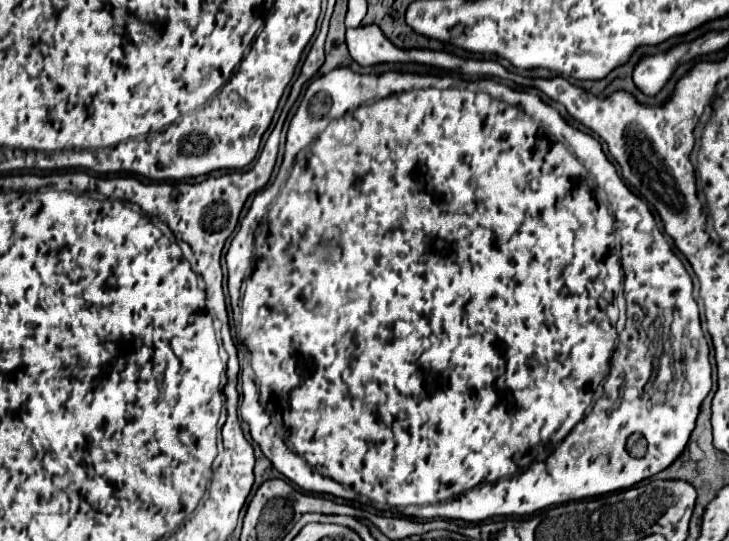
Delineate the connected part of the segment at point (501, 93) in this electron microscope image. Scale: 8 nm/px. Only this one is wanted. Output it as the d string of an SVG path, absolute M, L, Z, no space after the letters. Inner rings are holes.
M347 66L335 68L329 74L319 74L318 71L314 78L307 90L303 86L301 93L305 94L299 96L286 118L272 175L278 174L280 165L280 171L290 171L295 158L297 164L293 166L283 188L277 192L277 196L274 195L273 204L272 199L268 200L267 188L261 190L261 202L260 191L249 196L241 210L241 222L238 223L240 226L238 225L226 240L220 260L231 334L235 344L239 344L237 349L242 380L241 418L249 424L248 427L244 423L242 430L254 447L254 454L255 446L261 448L261 452L288 481L307 490L307 493L330 495L347 501L363 496L389 506L421 506L447 502L445 514L441 518L457 518L473 523L486 521L493 516L525 516L551 504L563 504L571 500L603 496L615 490L627 490L637 482L665 470L683 452L689 434L695 428L699 406L711 390L709 346L701 330L691 276L683 268L681 260L673 254L665 236L659 232L645 200L633 194L617 176L615 166L607 160L599 141L572 127L539 95L515 92L493 79L479 82L465 80L449 73L357 74ZM517 94L525 98L525 104L519 104ZM621 284L625 284L625 298L629 298L629 302L635 302L631 298L641 298L643 318L651 316L659 324L659 328L663 328L663 336L667 336L653 386L655 392L653 398L649 398L651 408L647 412L633 412L633 402L625 400L621 404L623 408L615 408L620 400L619 396L622 396L624 381L618 384L620 387L612 388L614 376L610 372L603 386L604 396L596 401L589 414L585 414L597 386L609 372L609 360L617 340L615 324L619 316L613 296L621 290ZM633 432L641 432L649 442L647 454L643 458L633 458L625 450L625 440Z

